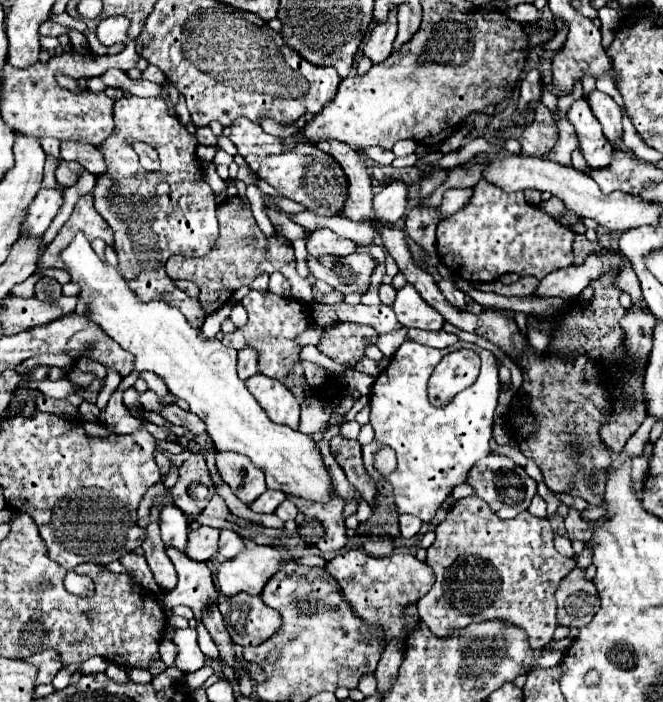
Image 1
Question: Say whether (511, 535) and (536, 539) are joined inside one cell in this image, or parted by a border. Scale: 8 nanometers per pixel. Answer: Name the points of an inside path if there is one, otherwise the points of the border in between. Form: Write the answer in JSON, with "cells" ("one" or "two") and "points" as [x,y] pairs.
{"cells":"one","points":[[524,538]]}

